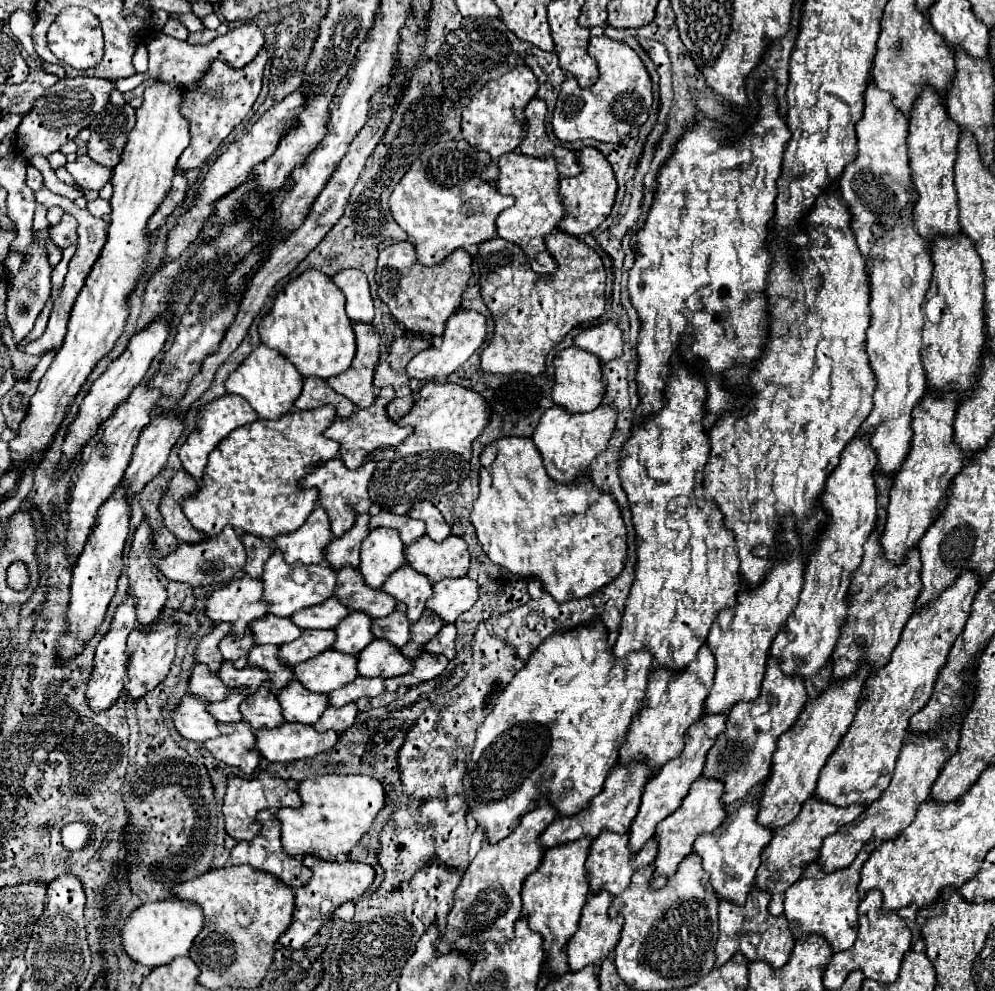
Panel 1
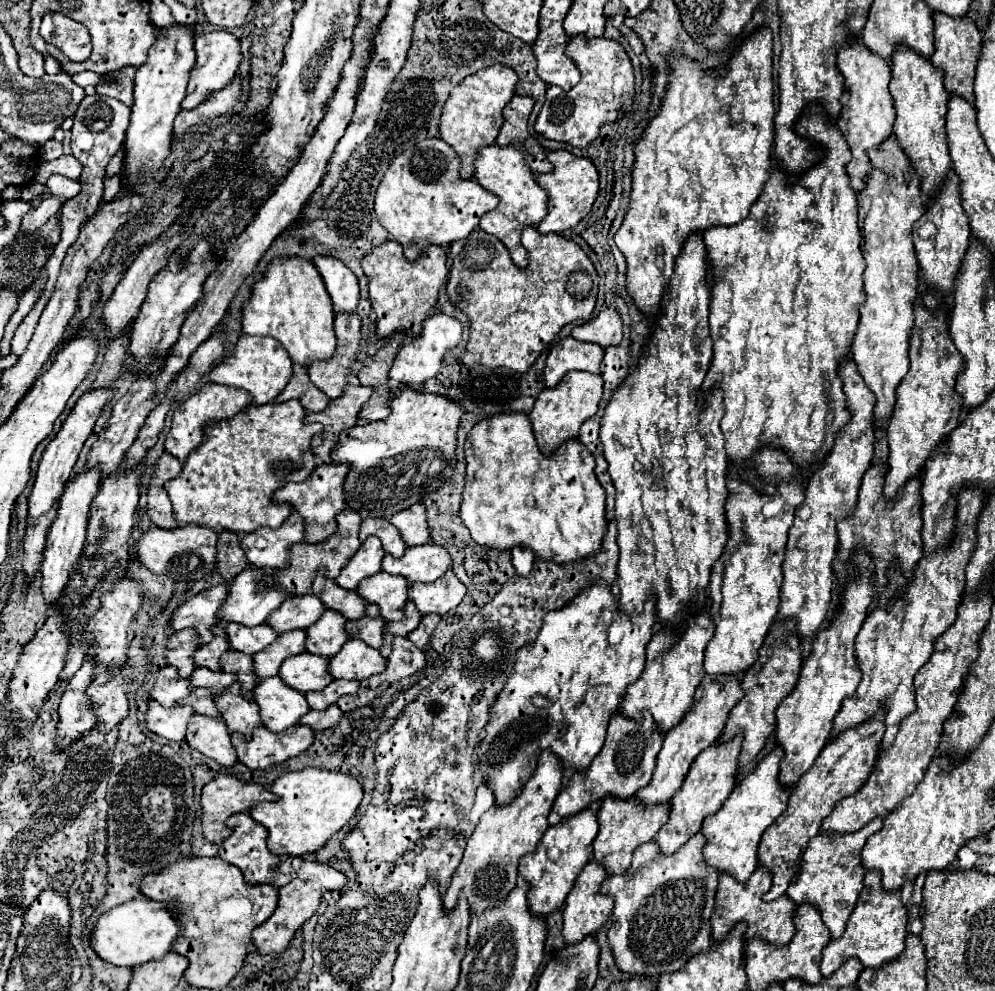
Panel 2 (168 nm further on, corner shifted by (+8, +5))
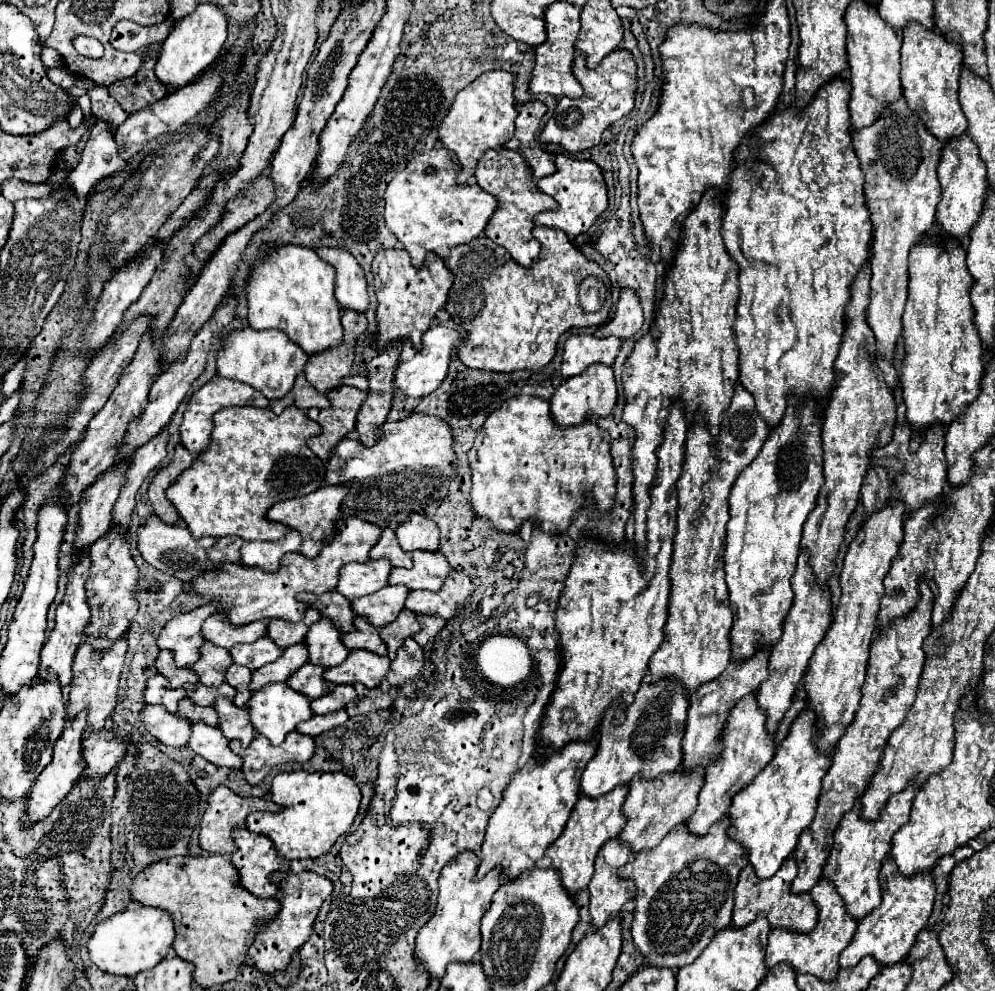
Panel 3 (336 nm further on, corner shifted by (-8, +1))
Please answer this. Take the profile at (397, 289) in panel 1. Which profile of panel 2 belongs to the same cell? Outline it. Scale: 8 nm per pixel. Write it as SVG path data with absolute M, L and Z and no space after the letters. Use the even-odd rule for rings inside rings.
M388 240L382 246L372 248L372 252L362 258L362 268L368 276L370 302L376 312L376 332L380 338L394 332L410 332L412 336L418 336L424 318L428 318L434 310L438 292L450 276L448 254L442 250L442 246L428 246L422 254L424 256L410 262L404 258L400 244Z

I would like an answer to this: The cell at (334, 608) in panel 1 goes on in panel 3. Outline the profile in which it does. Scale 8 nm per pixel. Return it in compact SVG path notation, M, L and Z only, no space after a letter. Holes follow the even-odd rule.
M308 608L304 612L304 618L300 622L286 622L286 620L270 620L266 628L266 636L270 636L280 648L288 648L296 642L302 642L308 628L320 620L320 612L314 612L314 608Z

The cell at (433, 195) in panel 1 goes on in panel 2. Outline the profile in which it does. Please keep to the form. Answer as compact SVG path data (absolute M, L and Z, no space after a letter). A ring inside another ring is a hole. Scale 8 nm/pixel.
M426 138L400 154L386 170L376 190L378 222L400 242L404 256L416 260L430 244L450 244L470 236L478 220L498 206L498 196L484 190L476 180L460 178L460 156L440 138Z

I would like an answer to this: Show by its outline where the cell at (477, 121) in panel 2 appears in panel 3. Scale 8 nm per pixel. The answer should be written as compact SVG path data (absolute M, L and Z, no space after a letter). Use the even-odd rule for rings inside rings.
M492 70L478 76L470 86L460 90L438 128L438 140L456 154L462 170L472 174L478 158L490 150L504 146L514 134L514 120L518 116L514 108L514 76L504 70Z

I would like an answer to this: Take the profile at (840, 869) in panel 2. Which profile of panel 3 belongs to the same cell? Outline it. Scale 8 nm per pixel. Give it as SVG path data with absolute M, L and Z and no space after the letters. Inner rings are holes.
M912 784L912 786L906 786L904 792L890 796L884 812L880 814L880 820L872 820L872 824L868 824L868 820L860 820L860 800L856 800L856 808L852 808L852 812L848 812L844 816L844 820L840 820L840 826L834 832L834 846L832 846L832 852L824 866L822 876L828 878L836 886L838 894L844 898L844 902L848 906L848 912L856 920L860 920L868 912L872 912L872 908L876 908L882 900L878 872L880 872L882 860L890 852L894 832L910 816L910 806L912 806L914 794L916 794L916 786Z

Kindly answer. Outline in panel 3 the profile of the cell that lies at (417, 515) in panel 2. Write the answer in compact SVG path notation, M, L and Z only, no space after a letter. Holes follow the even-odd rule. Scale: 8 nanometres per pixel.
M424 514L410 516L404 524L400 524L396 528L396 538L404 552L414 552L414 550L434 552L438 550L440 544L440 532L436 524Z

